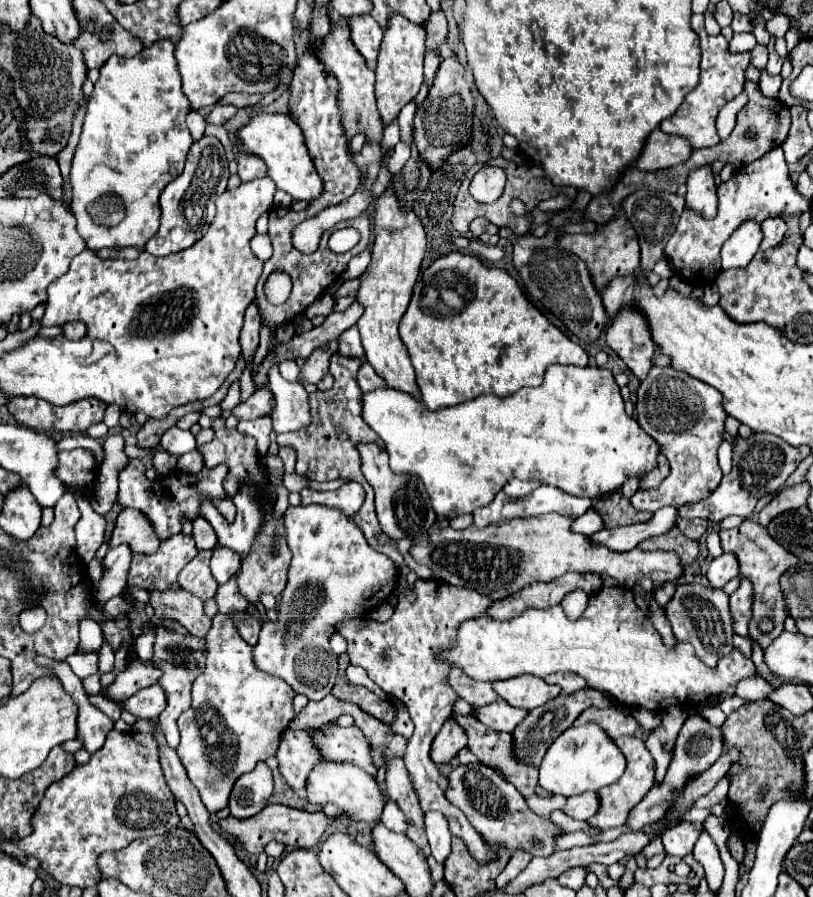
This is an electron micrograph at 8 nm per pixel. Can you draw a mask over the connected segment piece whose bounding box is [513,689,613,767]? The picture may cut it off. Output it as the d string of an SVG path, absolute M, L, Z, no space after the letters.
M579 689L577 693L561 693L557 699L553 701L547 701L545 705L529 711L527 719L521 721L517 725L517 729L513 731L515 735L515 757L529 763L529 765L541 765L543 761L543 755L545 751L549 749L549 745L565 731L573 725L573 721L591 705L597 705L597 707L611 707L611 697L607 693L601 693L601 691L595 691L595 689Z

